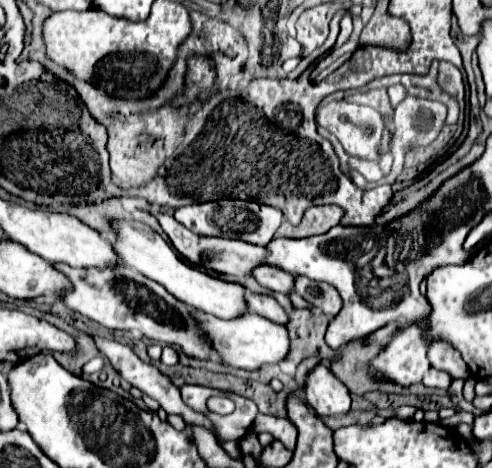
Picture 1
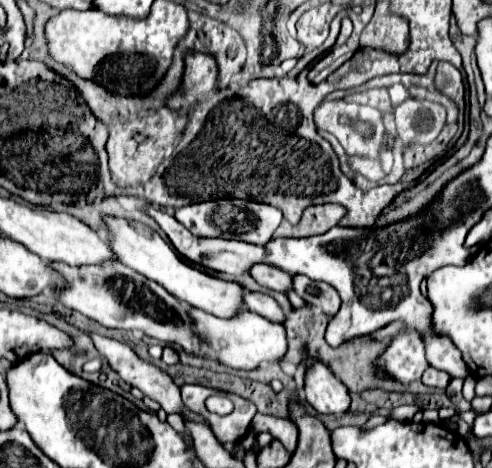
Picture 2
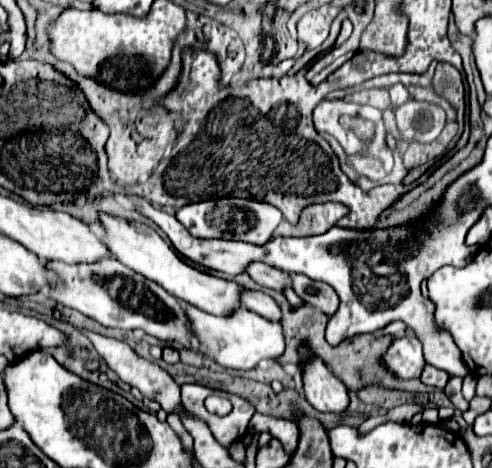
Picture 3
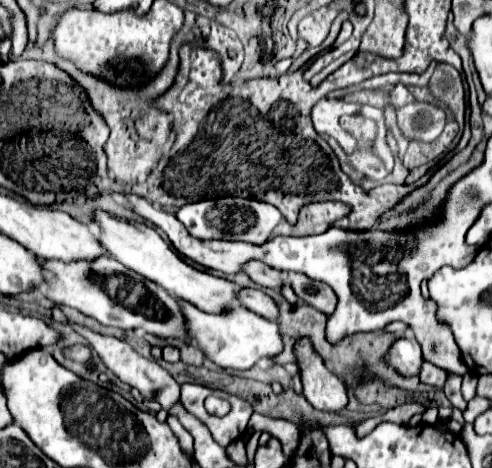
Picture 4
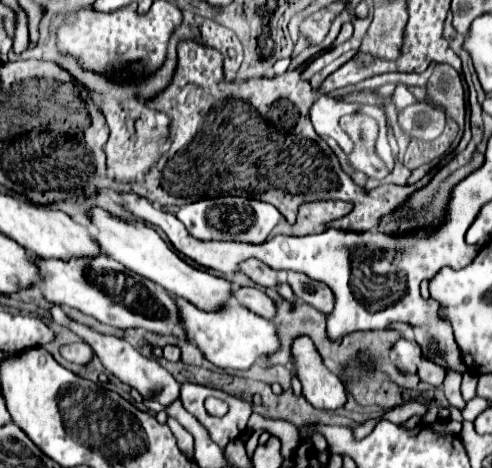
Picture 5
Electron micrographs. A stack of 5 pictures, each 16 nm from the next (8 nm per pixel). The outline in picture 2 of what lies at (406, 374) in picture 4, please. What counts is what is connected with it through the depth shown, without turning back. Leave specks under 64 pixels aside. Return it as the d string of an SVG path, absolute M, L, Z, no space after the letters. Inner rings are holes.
M404 328L374 360L374 368L402 384L422 380L422 374L428 370L428 360L420 332L416 328Z

